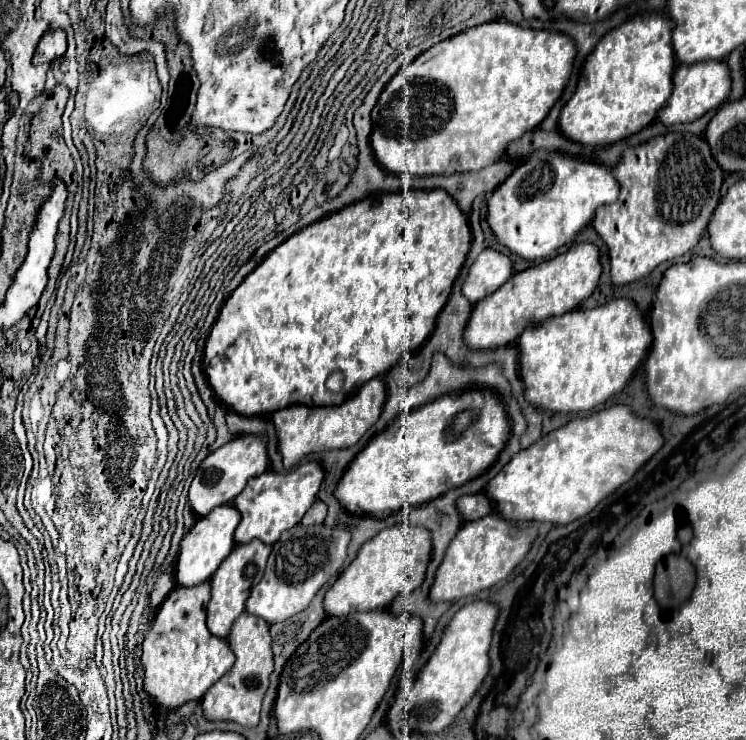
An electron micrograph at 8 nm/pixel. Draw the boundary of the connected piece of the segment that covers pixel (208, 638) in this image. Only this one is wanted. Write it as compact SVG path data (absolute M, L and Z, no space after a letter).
M210 583L194 587L176 587L158 607L150 631L142 643L144 691L148 701L166 711L178 709L188 701L200 701L204 693L234 665L234 653L226 639L214 637L206 627L206 605L210 601Z

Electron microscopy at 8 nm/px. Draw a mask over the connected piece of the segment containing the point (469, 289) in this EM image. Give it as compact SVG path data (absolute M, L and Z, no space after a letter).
M486 247L472 263L470 273L462 285L462 295L474 305L486 295L494 293L504 281L512 277L512 261L498 249Z

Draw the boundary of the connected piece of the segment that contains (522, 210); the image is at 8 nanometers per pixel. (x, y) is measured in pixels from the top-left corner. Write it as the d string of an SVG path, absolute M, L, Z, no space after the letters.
M542 149L534 151L494 189L486 221L500 245L526 261L534 261L552 257L562 245L572 243L578 231L592 221L596 207L614 203L618 193L618 183L608 167Z

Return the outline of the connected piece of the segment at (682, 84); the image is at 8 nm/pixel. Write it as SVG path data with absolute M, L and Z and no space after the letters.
M704 61L698 65L678 65L672 77L674 89L666 105L658 111L656 119L664 125L690 123L702 117L706 111L720 107L730 95L730 71L724 61Z

